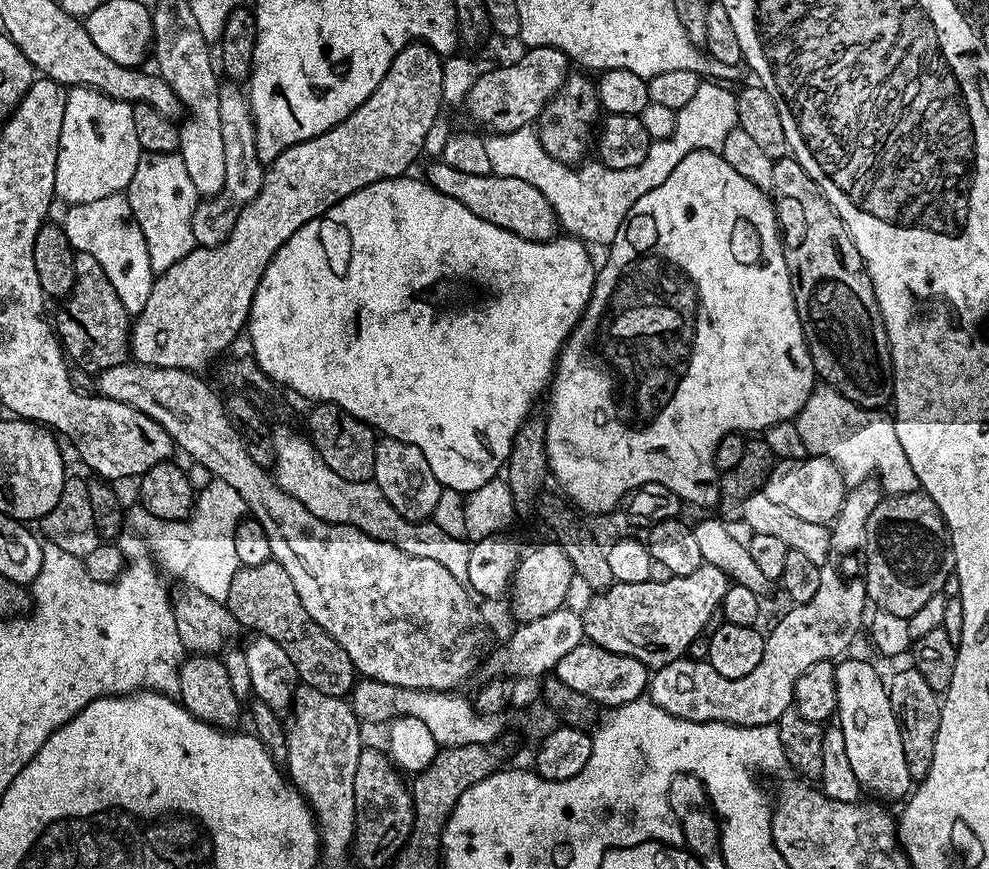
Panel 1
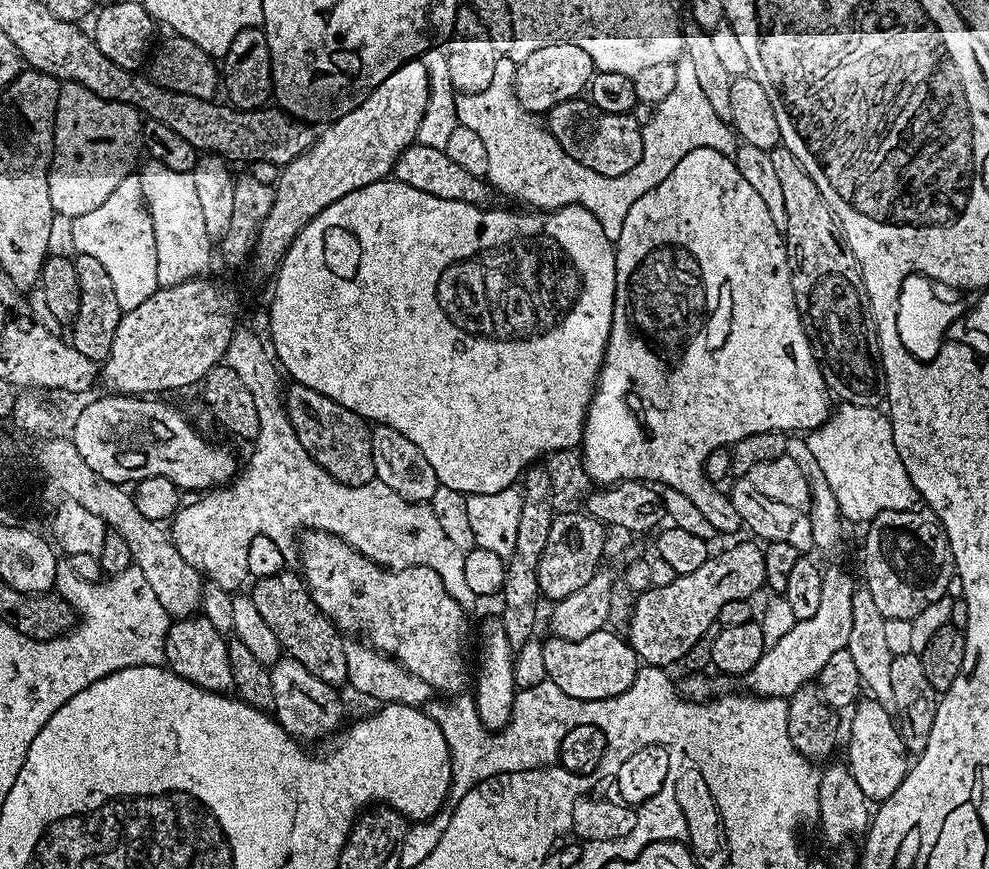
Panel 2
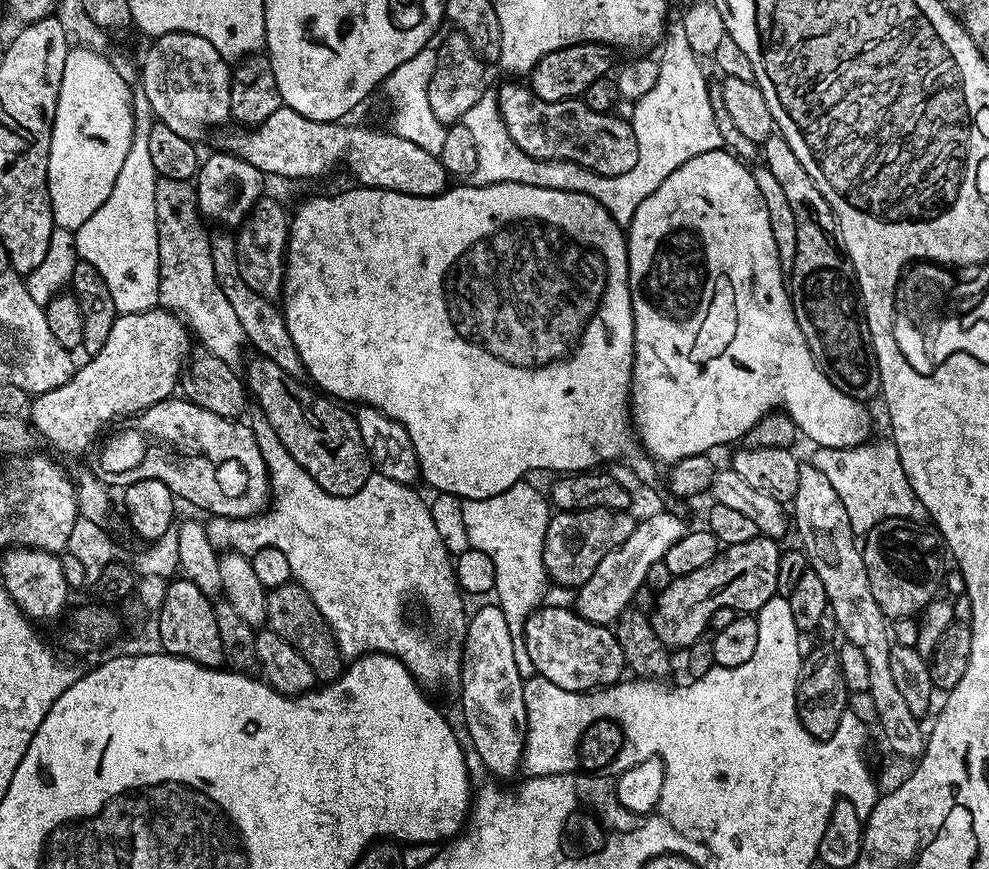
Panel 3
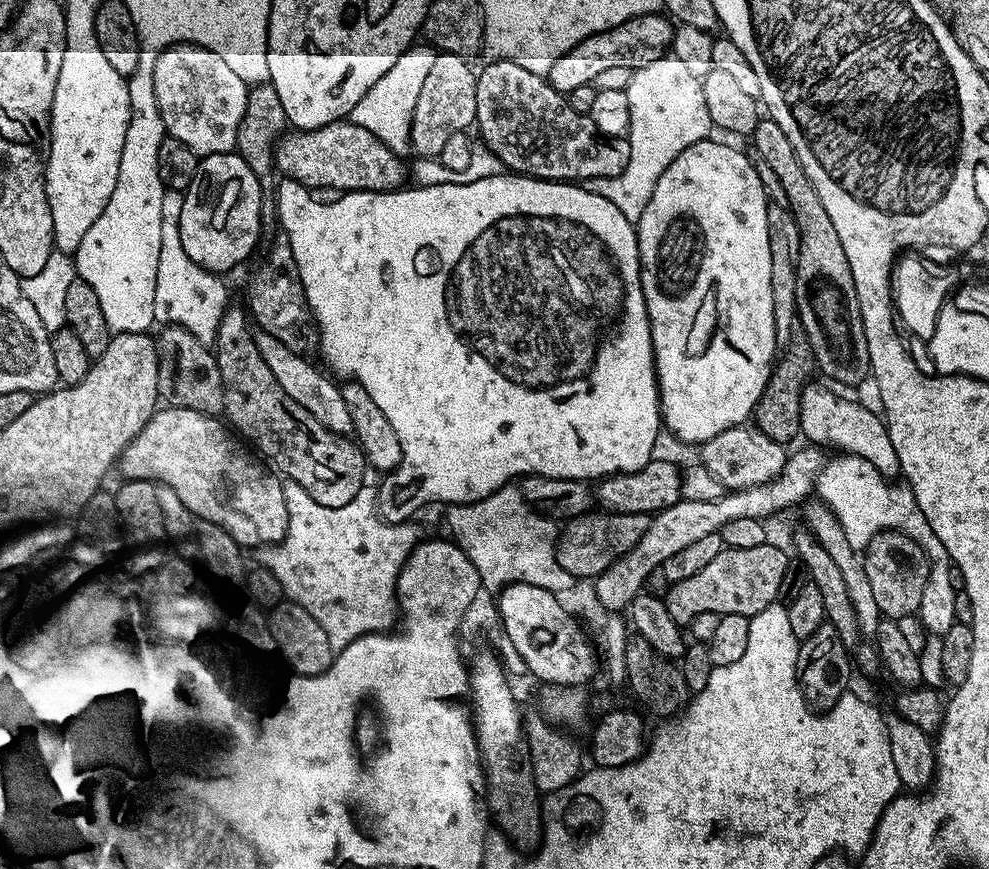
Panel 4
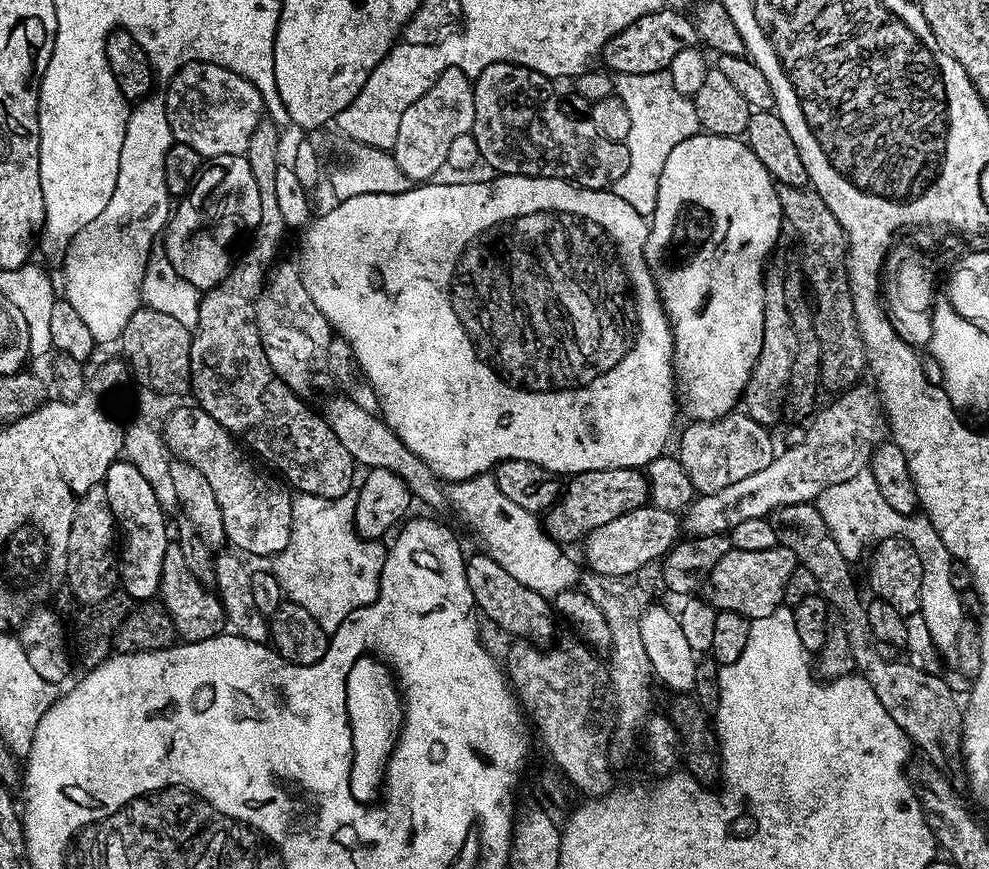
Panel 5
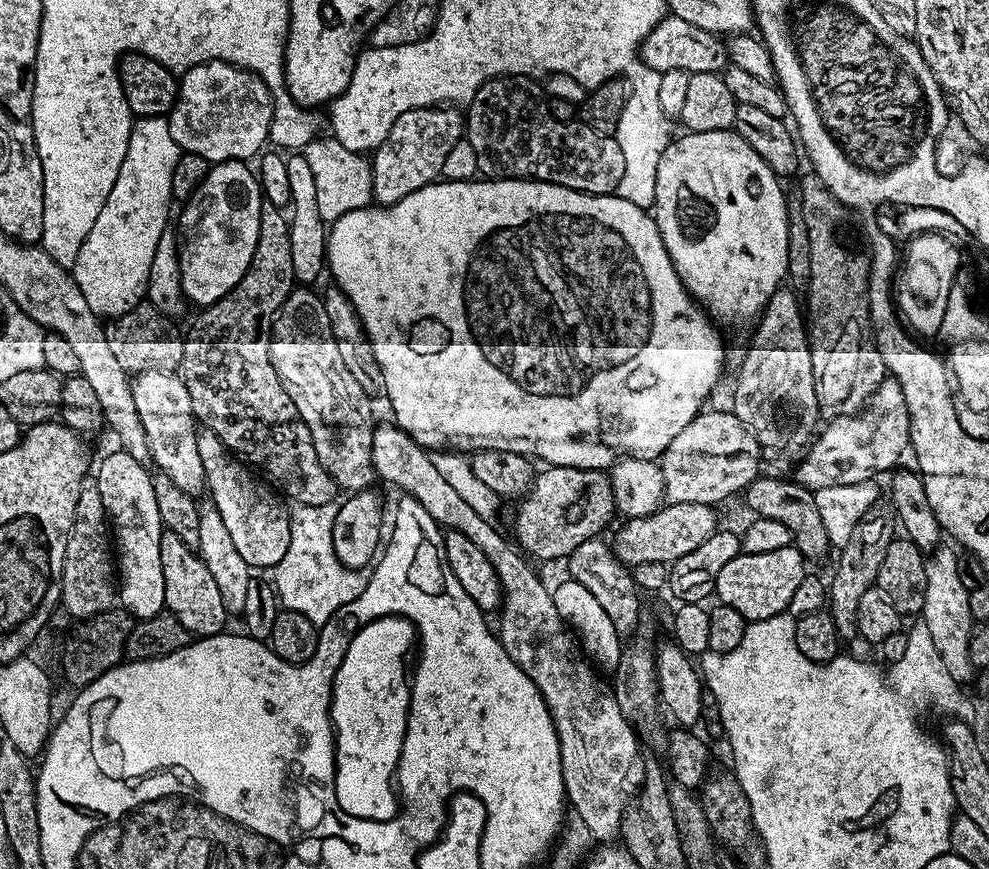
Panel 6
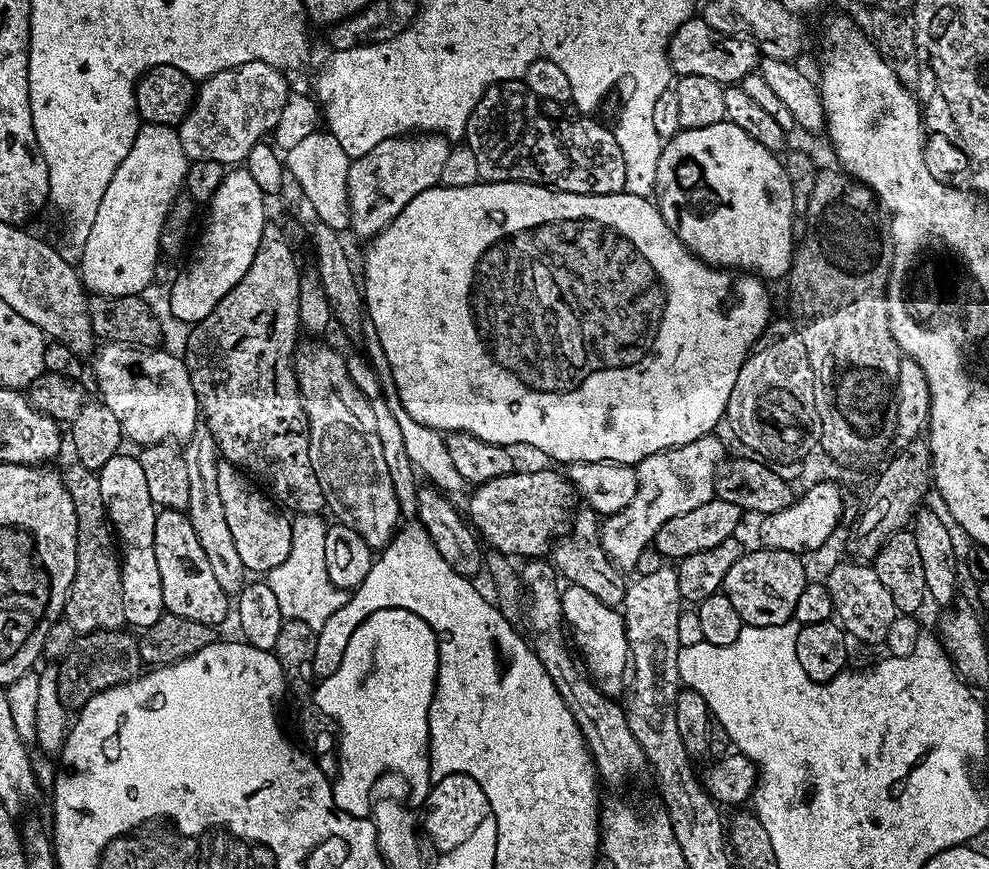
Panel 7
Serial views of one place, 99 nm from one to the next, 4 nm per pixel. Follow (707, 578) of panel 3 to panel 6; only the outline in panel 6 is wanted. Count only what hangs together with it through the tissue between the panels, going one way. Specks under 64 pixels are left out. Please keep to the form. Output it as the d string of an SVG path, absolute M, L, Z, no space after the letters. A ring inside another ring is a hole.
M794 546L783 548L782 550L770 550L767 554L750 554L744 552L735 556L725 568L718 573L716 583L715 599L721 604L730 606L738 610L745 620L765 620L771 616L777 616L780 612L788 612L790 598L794 598L794 590L798 590L798 582L806 575L806 561L804 555Z

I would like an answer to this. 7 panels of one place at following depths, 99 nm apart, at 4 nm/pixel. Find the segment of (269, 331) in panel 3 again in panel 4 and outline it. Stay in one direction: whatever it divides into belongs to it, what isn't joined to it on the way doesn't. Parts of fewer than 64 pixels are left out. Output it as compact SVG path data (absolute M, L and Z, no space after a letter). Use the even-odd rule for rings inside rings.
M257 331L255 338L258 354L266 358L266 366L270 366L274 378L278 378L278 384L286 390L286 394L290 394L290 398L306 406L306 410L310 410L310 414L314 414L314 418L318 418L318 422L322 422L332 432L343 435L353 431L354 422L349 406L340 393L341 385L327 371L319 372L306 357L299 356L301 353L297 349L292 348L289 344L284 344L269 332Z

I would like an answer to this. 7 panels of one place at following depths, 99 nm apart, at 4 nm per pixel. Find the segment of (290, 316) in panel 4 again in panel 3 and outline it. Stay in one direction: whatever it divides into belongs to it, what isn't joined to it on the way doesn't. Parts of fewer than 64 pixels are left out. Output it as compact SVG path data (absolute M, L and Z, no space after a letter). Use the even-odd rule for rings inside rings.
M261 198L253 206L252 211L239 225L236 237L236 253L238 254L238 270L242 270L242 278L250 290L262 294L267 300L275 301L284 291L284 266L288 250L288 229L290 227L289 209L284 209L276 200Z

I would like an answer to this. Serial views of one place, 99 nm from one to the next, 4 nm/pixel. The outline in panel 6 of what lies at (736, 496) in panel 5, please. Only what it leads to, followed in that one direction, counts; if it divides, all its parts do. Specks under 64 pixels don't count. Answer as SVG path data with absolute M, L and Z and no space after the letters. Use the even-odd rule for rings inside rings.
M885 378L863 411L855 416L840 416L827 421L819 429L807 449L809 452L805 454L804 461L796 468L794 480L813 490L875 481L879 472L891 473L909 448L910 414L906 410L906 394L902 394L902 386L898 386L896 380Z

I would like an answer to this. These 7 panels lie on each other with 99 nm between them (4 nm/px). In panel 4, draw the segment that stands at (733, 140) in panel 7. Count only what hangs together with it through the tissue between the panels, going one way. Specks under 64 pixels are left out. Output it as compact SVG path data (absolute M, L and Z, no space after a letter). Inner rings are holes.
M707 138L684 150L658 178L658 186L654 186L654 194L650 202L646 202L646 210L642 210L642 218L635 221L636 241L640 255L640 281L646 298L646 310L650 318L652 349L656 359L656 382L660 385L660 414L662 424L680 440L688 444L703 446L707 440L722 434L722 430L741 427L744 420L756 411L756 404L763 396L764 388L772 376L773 367L778 360L778 345L774 330L774 290L770 290L770 234L766 214L770 203L762 178L758 178L758 170L750 162L747 151L739 152L728 144L719 144L715 138Z

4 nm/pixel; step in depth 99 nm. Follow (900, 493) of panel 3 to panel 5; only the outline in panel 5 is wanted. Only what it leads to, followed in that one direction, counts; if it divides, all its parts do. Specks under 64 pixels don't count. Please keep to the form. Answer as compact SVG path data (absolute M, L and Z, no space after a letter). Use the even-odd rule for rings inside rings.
M870 470L854 474L854 478L846 478L846 482L838 482L838 486L830 486L822 490L822 494L814 501L817 510L826 521L826 530L838 542L838 550L842 558L850 562L863 554L864 548L891 536L901 536L918 550L918 558L922 558L922 570L926 585L926 598L920 601L918 615L925 620L926 630L930 630L930 638L934 638L934 646L945 661L955 662L958 658L958 629L966 619L962 610L960 593L954 590L950 579L950 566L953 562L950 550L946 550L946 542L934 530L927 516L913 514L903 516L894 510L894 506L886 506L886 498L882 498L882 490Z

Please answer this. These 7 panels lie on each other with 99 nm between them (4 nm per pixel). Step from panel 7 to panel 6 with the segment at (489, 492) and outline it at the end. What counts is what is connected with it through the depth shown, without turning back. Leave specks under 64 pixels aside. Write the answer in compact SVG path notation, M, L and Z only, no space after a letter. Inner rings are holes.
M548 466L545 472L535 473L532 488L515 505L516 517L512 520L512 528L516 531L514 540L529 557L537 556L540 560L560 560L572 555L582 542L595 540L616 512L616 503L612 493L612 481L603 471L595 468L558 468Z

